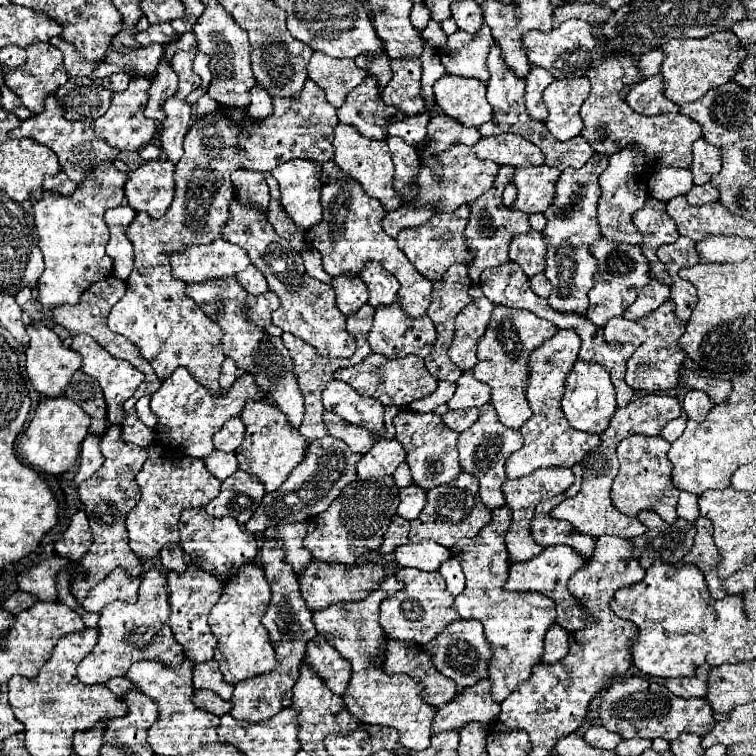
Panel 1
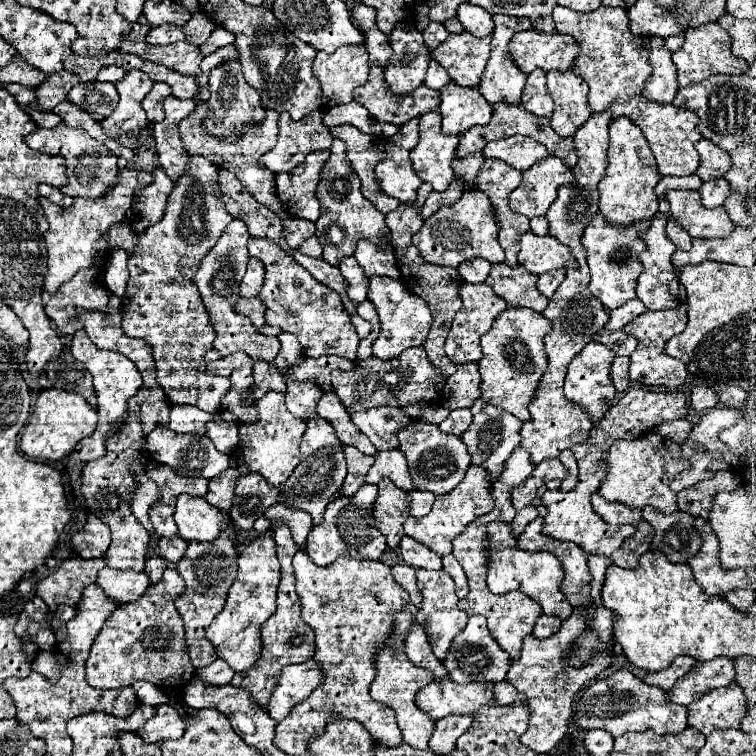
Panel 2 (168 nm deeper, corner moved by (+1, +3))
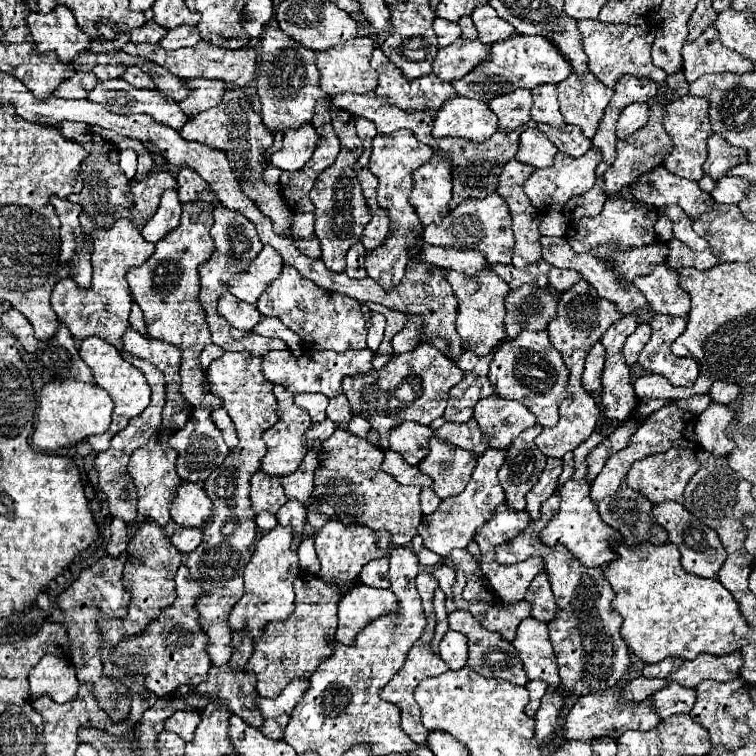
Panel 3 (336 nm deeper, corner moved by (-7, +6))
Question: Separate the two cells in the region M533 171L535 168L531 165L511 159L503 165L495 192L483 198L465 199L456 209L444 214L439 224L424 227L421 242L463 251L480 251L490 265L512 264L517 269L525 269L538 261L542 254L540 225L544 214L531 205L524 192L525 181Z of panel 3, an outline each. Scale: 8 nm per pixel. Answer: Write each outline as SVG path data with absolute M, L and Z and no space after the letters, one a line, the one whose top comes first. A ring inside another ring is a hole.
M514 158L508 163L503 165L502 171L498 177L498 183L496 185L495 192L500 195L502 199L507 202L509 212L512 218L512 232L514 235L514 247L512 256L512 265L517 269L525 269L529 264L541 259L542 249L540 238L540 225L542 218L544 218L543 212L538 212L536 207L531 205L529 198L525 195L524 184L531 173L535 171L535 168L531 165L525 165L520 161L516 161Z
M491 192L483 198L465 199L456 209L444 214L439 224L424 227L421 242L463 251L480 251L485 254L490 265L512 264L514 235L507 202L496 192Z

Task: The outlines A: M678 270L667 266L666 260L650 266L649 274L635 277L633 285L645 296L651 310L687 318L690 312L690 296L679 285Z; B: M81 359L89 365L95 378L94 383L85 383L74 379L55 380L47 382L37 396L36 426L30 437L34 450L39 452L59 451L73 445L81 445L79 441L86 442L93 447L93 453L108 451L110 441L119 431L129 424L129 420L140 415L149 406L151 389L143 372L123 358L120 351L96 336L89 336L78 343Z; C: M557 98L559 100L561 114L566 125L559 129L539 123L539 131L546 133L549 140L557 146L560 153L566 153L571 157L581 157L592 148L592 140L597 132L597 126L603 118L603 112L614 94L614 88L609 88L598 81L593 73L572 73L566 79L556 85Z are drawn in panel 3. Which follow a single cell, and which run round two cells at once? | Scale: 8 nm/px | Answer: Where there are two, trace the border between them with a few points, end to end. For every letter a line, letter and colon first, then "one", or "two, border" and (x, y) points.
A: one
B: two, border (94, 383), (109, 395), (113, 407), (109, 426), (100, 433), (91, 434), (86, 442)
C: two, border (566, 124), (576, 126), (591, 140)

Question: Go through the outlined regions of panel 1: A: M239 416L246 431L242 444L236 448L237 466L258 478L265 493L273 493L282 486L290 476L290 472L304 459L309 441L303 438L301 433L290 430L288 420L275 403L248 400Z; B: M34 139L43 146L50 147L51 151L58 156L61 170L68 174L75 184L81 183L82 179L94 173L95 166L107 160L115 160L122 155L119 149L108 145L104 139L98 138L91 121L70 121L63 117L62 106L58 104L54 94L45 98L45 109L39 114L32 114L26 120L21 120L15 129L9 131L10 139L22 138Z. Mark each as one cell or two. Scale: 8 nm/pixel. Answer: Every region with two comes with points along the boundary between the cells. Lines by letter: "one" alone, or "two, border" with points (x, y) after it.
A: one
B: one

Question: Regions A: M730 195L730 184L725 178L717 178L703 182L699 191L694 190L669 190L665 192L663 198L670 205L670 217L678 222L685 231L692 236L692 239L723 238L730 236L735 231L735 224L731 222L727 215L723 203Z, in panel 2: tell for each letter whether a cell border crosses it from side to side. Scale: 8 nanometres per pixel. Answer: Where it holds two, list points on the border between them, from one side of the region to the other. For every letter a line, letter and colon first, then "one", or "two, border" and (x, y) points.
A: two, border (698, 191), (700, 200), (706, 207), (722, 206)

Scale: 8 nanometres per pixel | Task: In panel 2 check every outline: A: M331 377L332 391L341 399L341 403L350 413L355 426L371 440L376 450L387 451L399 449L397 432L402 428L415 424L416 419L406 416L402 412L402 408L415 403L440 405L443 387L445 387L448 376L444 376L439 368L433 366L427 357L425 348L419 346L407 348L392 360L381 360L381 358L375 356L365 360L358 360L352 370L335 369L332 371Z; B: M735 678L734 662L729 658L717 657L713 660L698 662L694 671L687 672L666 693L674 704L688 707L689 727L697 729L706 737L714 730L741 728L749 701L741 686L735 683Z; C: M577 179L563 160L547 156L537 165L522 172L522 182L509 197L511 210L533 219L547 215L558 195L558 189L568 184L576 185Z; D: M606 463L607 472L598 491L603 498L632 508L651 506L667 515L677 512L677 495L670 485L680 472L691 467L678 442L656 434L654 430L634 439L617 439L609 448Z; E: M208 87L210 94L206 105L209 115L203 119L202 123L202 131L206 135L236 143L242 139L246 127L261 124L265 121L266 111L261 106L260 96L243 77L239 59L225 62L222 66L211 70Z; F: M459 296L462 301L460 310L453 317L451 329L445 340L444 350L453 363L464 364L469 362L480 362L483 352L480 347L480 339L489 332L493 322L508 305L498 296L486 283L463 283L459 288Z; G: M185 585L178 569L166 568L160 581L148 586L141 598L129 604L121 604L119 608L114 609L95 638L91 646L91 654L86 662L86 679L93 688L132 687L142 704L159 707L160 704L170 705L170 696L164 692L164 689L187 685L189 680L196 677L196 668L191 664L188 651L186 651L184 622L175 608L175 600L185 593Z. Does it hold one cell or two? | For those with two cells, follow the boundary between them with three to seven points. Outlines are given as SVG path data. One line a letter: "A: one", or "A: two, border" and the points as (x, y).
A: two, border (401, 408), (393, 405), (381, 405), (350, 413)
B: two, border (734, 683), (708, 689), (687, 706)
C: one
D: one
E: one
F: one
G: two, border (132, 686), (138, 680), (146, 680), (163, 689)

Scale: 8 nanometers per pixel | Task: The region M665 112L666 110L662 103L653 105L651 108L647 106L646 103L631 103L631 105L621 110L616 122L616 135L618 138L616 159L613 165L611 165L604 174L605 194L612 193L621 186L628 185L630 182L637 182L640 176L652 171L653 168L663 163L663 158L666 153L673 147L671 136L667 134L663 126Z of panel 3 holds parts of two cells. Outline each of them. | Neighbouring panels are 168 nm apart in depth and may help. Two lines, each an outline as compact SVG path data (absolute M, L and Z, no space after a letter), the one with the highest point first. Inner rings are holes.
M631 103L621 110L616 122L618 140L629 138L649 120L650 107L646 103Z
M662 103L653 105L649 111L649 120L641 129L637 129L629 138L617 140L615 162L604 174L605 194L612 193L630 182L637 182L640 176L652 171L653 168L663 163L666 153L673 147L671 136L667 134L663 126L665 112L666 110Z

